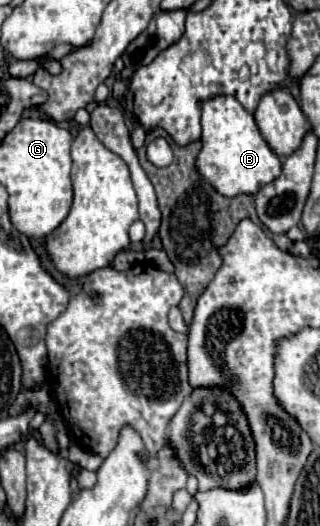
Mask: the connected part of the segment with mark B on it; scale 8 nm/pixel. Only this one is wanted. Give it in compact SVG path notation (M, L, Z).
M216 96L202 104L202 152L198 154L198 172L228 198L256 194L282 174L280 156L268 146L258 130L254 116L234 98Z

